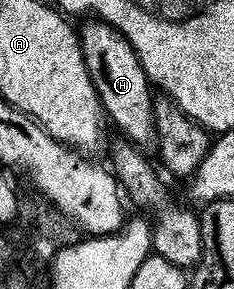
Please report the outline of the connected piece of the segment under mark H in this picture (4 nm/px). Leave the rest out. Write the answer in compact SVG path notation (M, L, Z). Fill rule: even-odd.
M92 18L78 29L79 46L86 70L93 80L99 102L103 106L104 115L124 133L129 142L138 147L154 141L155 116L154 99L150 82L139 57L136 56L132 44L115 26L109 25L104 19Z

